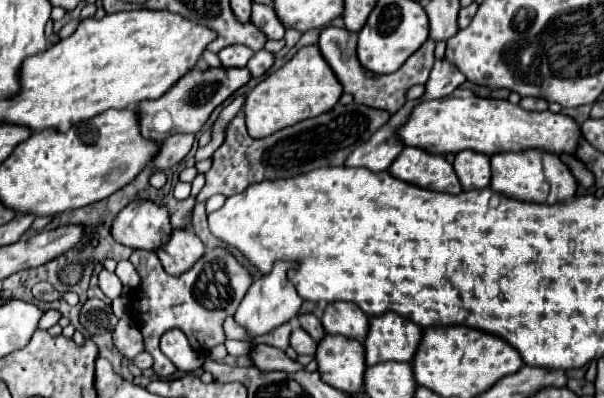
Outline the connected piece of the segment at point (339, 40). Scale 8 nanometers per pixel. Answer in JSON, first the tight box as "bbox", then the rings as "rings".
{"bbox":[318,26,434,114],"rings":[[[336,26],[324,28],[322,34],[320,34],[320,40],[318,40],[322,56],[328,60],[330,68],[338,76],[340,84],[344,86],[344,92],[354,96],[354,102],[366,104],[366,106],[372,106],[372,108],[382,108],[382,110],[388,110],[390,114],[394,114],[406,102],[404,94],[410,86],[426,84],[426,80],[430,76],[430,70],[432,70],[432,64],[434,64],[434,42],[432,40],[428,40],[414,56],[410,56],[404,62],[404,68],[400,68],[400,70],[396,70],[394,74],[388,74],[388,76],[376,76],[374,72],[368,72],[366,68],[360,68],[360,62],[356,60],[356,42],[358,42],[356,32],[348,32],[346,28],[336,28]]]}

